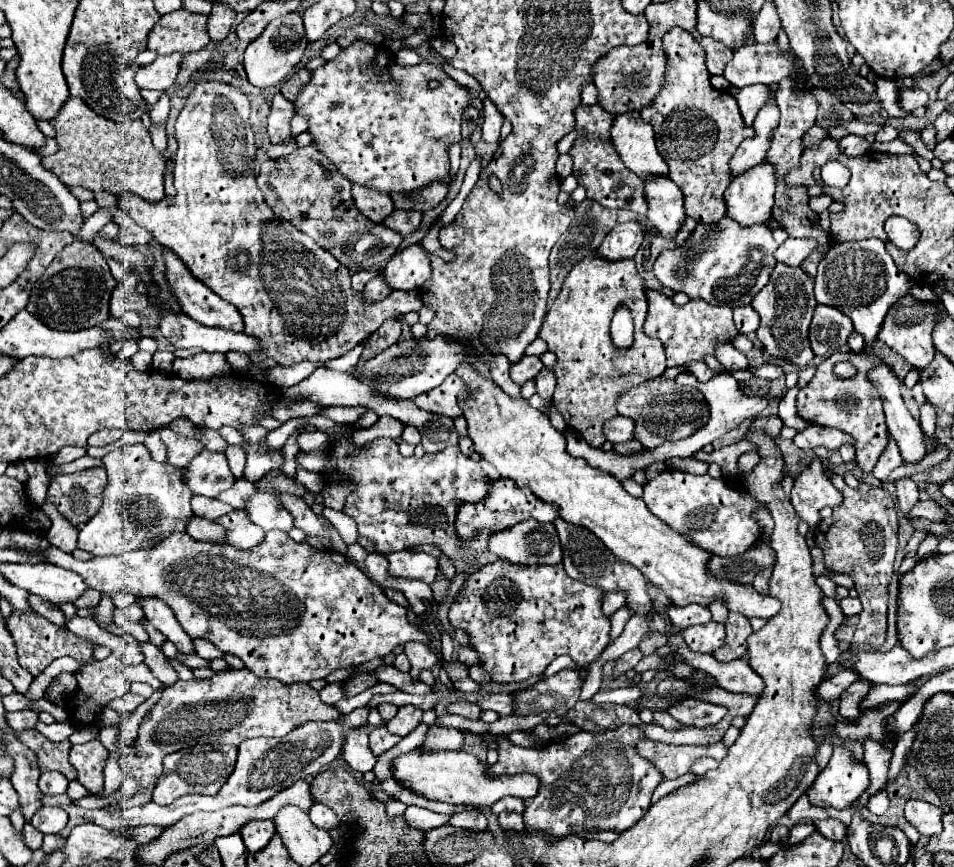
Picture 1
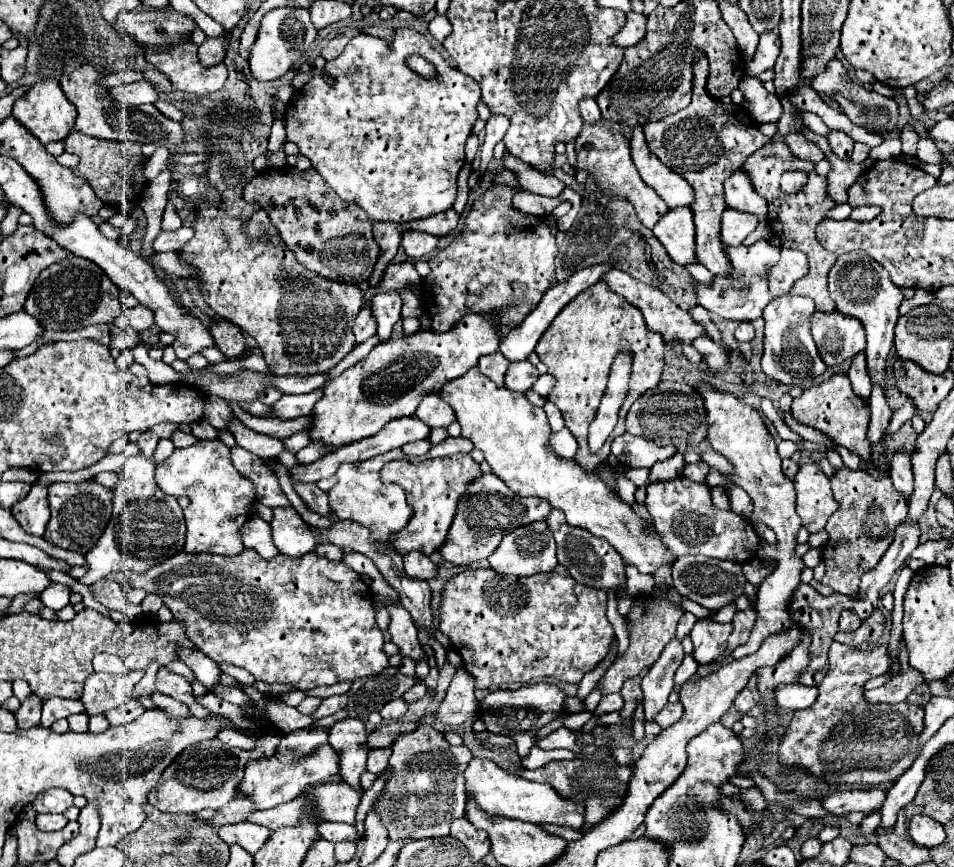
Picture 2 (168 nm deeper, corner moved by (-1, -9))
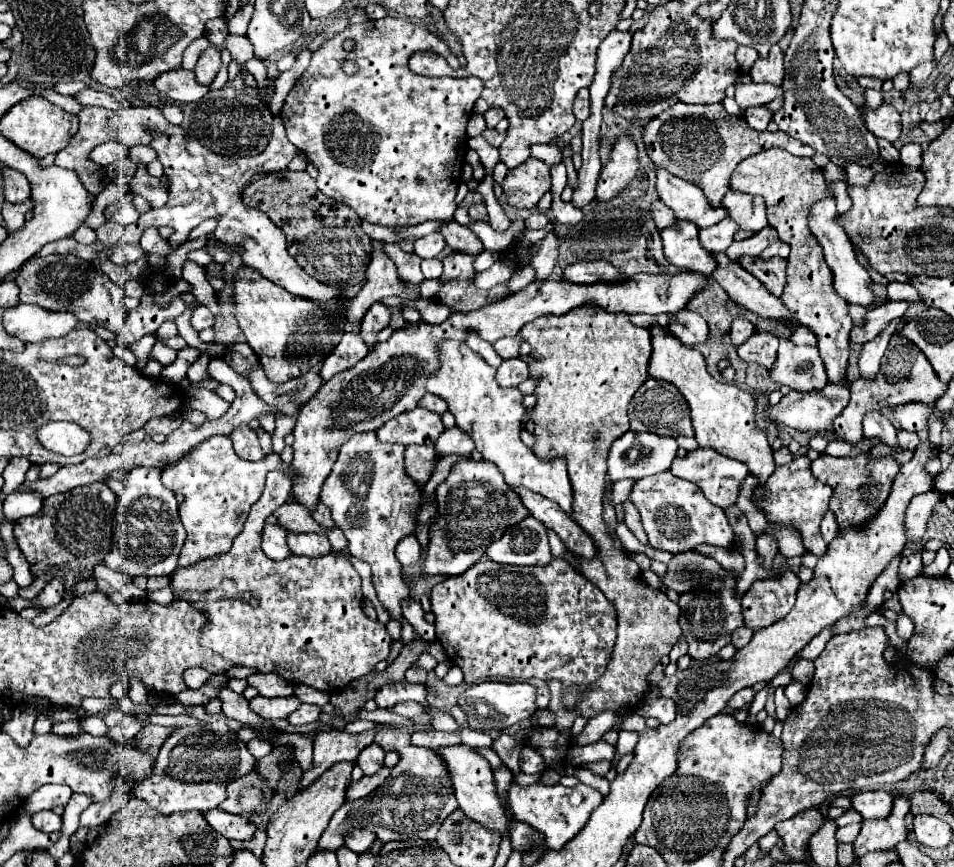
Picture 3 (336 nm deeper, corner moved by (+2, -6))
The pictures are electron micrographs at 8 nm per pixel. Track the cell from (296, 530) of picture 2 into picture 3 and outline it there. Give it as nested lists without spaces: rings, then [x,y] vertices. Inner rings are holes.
[[[289,533],[287,535],[287,545],[291,553],[295,555],[305,555],[305,557],[323,557],[331,553],[331,543],[325,535],[317,533]]]

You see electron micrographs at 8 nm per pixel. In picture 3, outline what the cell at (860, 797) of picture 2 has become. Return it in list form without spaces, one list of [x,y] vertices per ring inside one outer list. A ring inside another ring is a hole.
[[[867,791],[853,795],[853,809],[857,809],[863,819],[887,819],[893,809],[893,797],[885,791]]]

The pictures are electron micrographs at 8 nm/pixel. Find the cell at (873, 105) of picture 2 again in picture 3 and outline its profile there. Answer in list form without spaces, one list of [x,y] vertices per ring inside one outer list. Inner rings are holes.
[[[883,103],[877,111],[865,111],[865,121],[871,133],[879,139],[895,143],[901,137],[901,117],[899,111]]]

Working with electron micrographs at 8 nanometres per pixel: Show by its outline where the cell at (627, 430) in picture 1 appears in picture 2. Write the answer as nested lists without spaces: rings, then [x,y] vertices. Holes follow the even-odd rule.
[[[622,434],[612,440],[612,454],[622,464],[630,464],[632,468],[652,468],[656,462],[666,460],[674,456],[678,450],[674,446],[660,448],[650,440],[644,440],[640,436]]]

